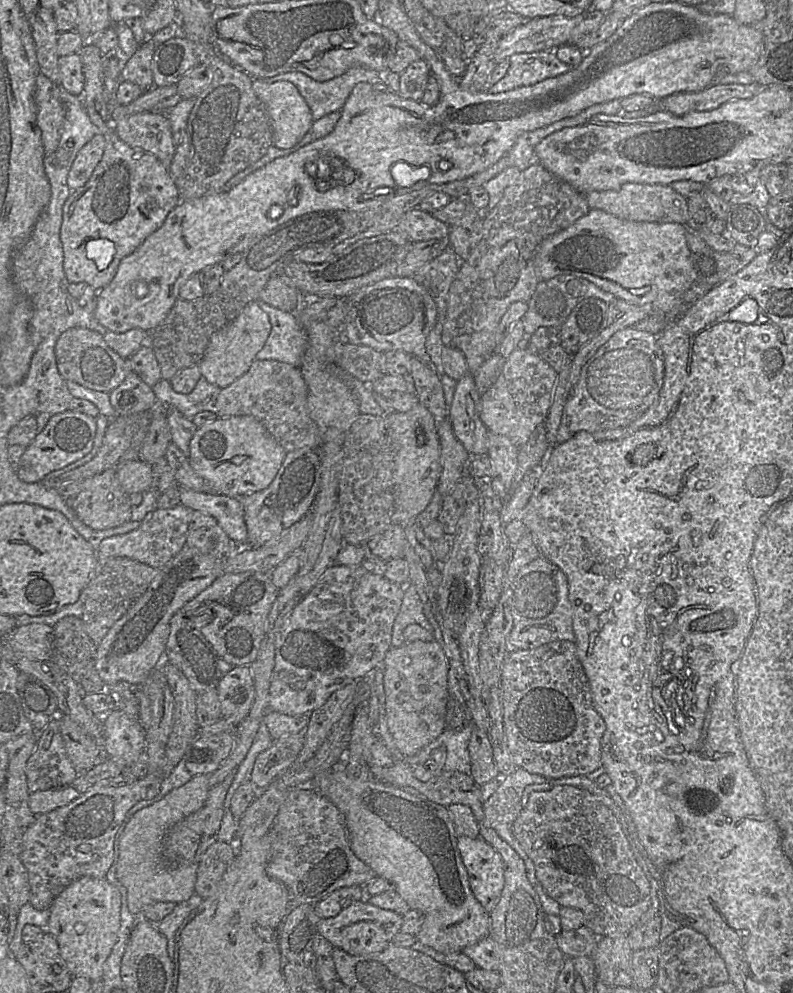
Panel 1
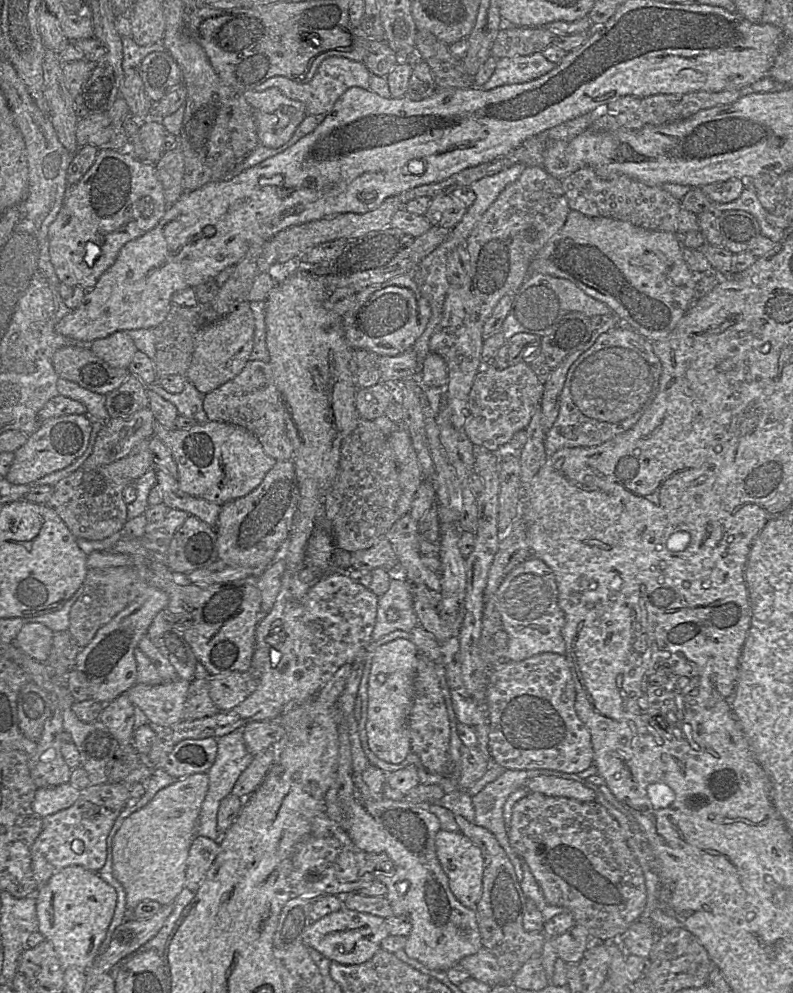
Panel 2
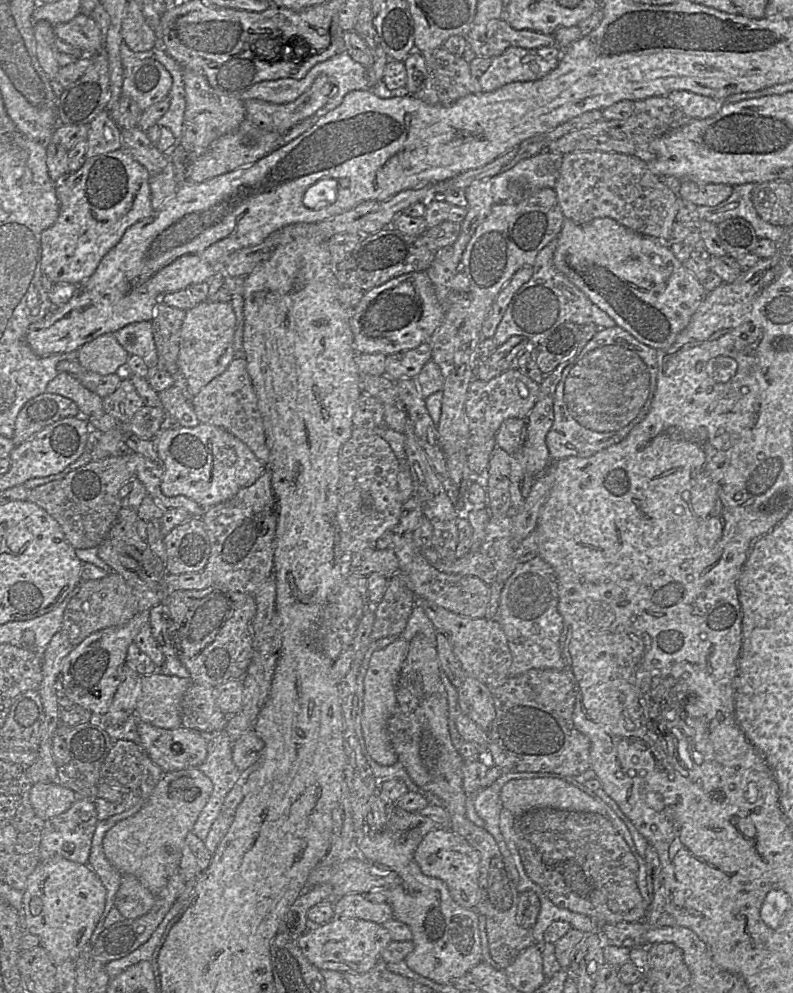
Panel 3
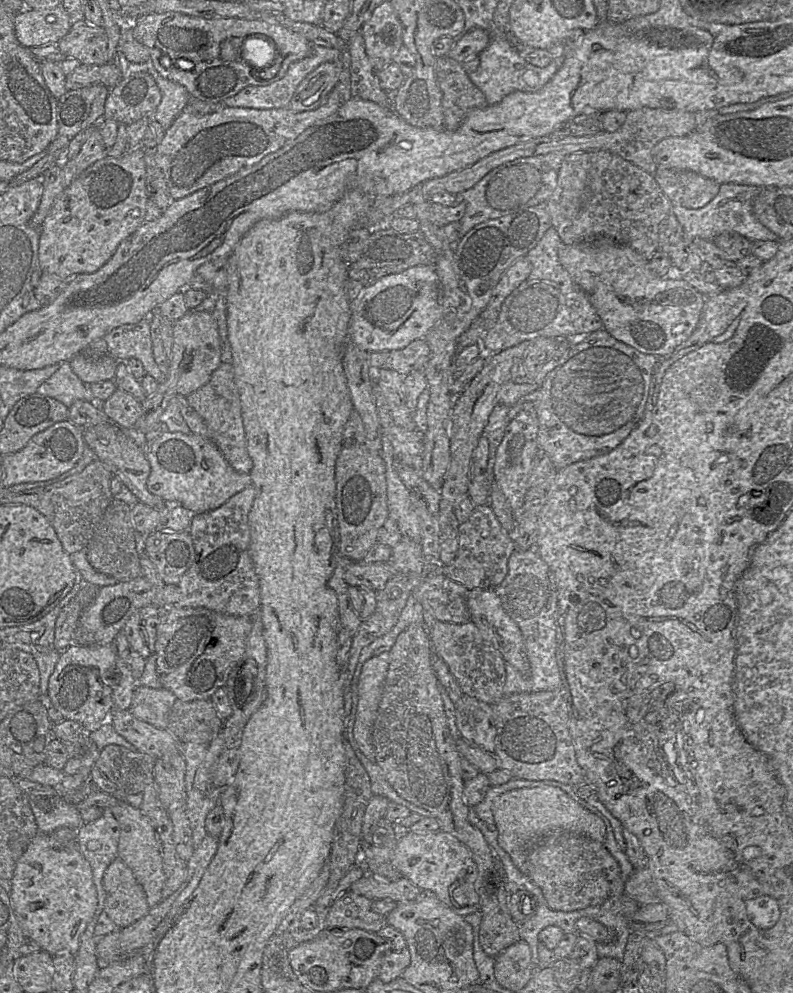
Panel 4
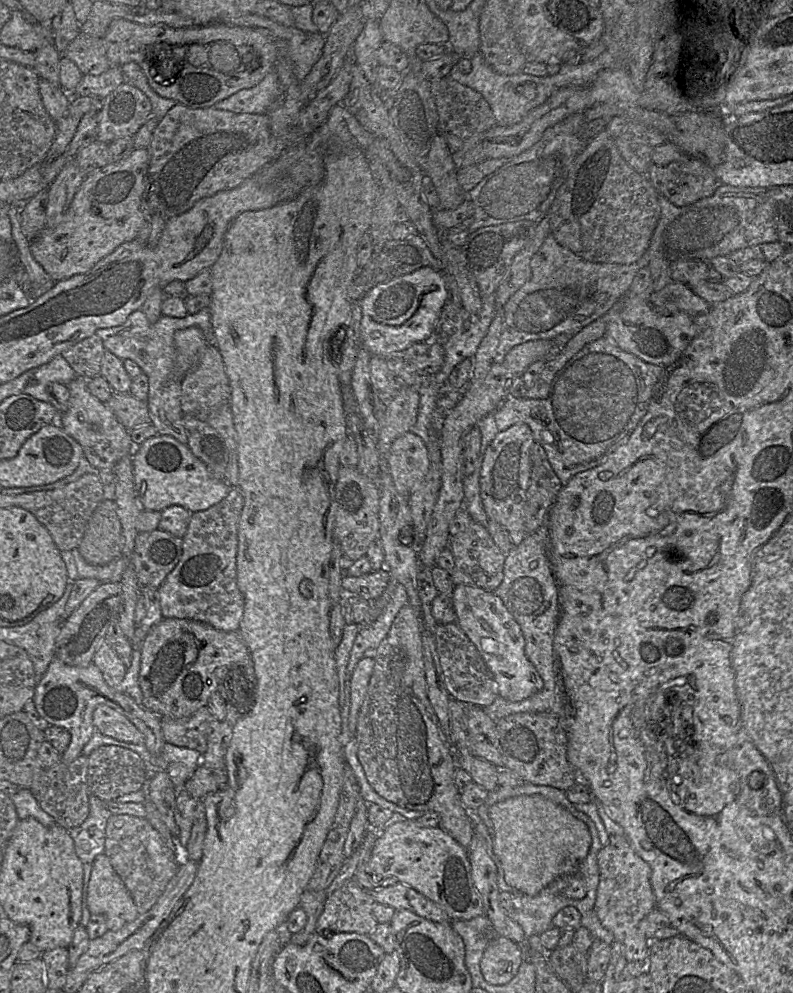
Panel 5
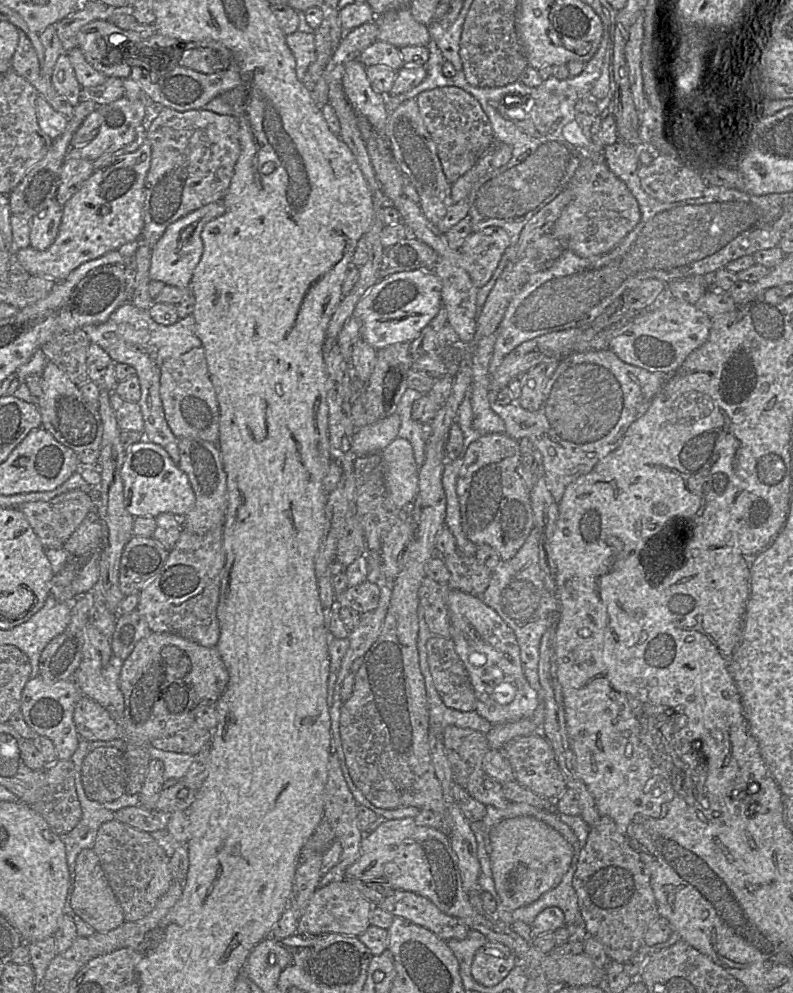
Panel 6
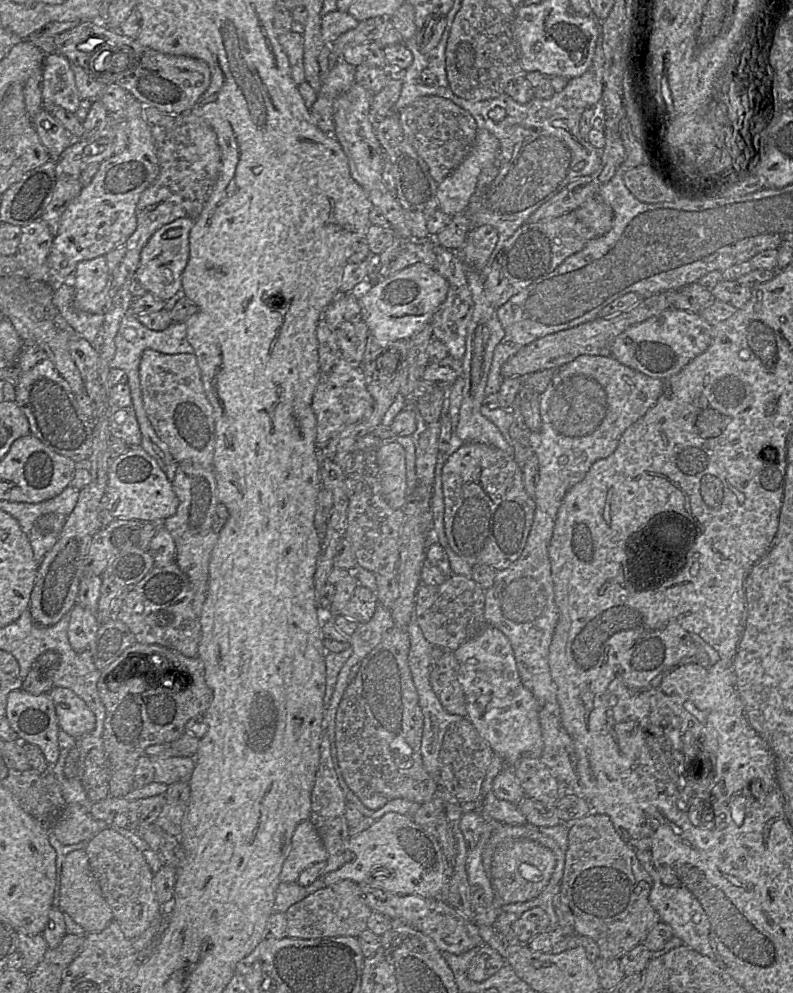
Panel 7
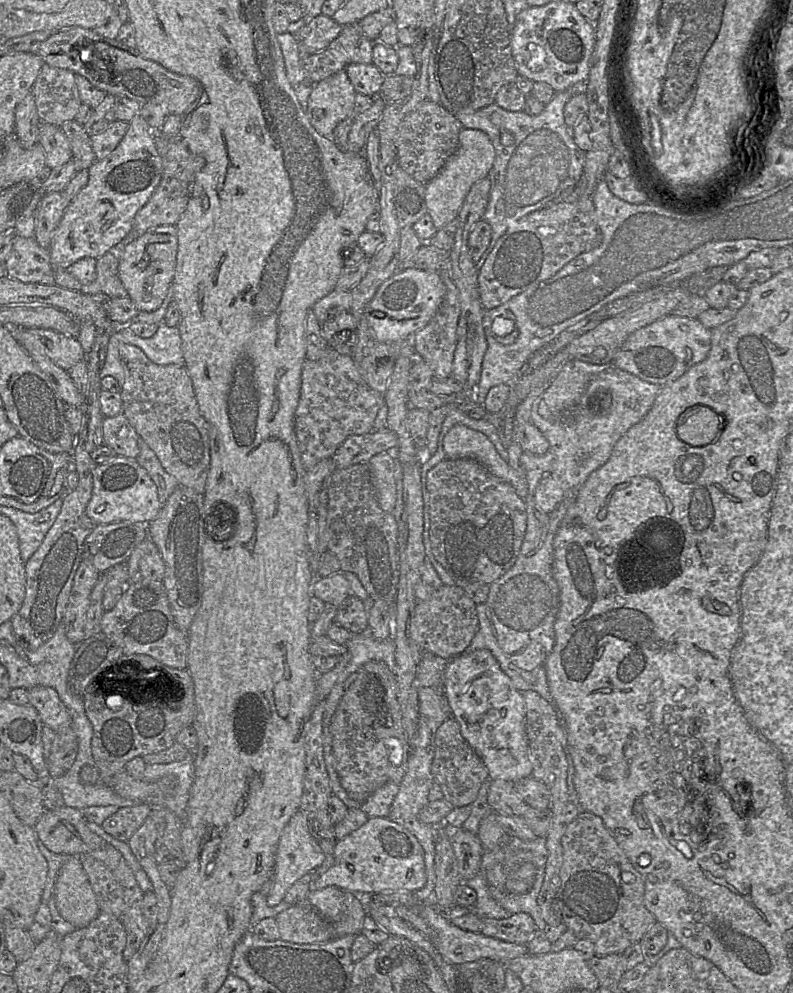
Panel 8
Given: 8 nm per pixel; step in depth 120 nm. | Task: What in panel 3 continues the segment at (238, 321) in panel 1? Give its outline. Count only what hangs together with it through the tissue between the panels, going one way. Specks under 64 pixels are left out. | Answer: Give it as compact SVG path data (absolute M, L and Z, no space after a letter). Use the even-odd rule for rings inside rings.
M205 300L186 310L180 331L178 369L187 381L188 392L196 396L234 360L233 339L236 316L229 302Z

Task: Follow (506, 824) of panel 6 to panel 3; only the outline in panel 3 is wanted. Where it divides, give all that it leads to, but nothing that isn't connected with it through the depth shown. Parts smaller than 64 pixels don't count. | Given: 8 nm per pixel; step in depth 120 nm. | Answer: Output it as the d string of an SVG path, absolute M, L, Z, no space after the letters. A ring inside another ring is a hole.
M532 778L532 779L514 779L507 782L501 789L500 800L502 807L511 812L515 819L521 817L523 814L534 808L552 808L557 810L565 810L572 812L589 812L597 813L604 816L606 819L610 819L615 825L616 830L630 848L630 851L634 851L634 844L631 834L628 831L624 822L608 807L599 797L595 795L593 791L584 787L582 784L578 784L577 787L571 785L563 780L554 778Z

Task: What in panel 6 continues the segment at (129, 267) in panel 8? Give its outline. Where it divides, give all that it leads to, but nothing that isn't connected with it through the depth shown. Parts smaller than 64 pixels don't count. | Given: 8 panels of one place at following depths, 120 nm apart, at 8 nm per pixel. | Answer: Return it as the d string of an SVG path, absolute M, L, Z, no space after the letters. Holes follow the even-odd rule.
M221 199L194 210L168 225L151 250L150 280L160 281L165 285L178 288L189 287L193 271L203 253L203 242L201 239L203 227L224 212L225 206Z

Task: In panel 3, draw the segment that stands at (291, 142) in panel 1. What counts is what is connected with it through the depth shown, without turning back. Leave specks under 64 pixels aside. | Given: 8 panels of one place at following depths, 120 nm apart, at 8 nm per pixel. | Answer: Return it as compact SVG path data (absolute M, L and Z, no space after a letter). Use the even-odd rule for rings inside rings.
M320 75L308 90L292 102L272 104L258 99L245 100L245 118L262 129L285 134L295 124L324 106L331 90L329 78Z

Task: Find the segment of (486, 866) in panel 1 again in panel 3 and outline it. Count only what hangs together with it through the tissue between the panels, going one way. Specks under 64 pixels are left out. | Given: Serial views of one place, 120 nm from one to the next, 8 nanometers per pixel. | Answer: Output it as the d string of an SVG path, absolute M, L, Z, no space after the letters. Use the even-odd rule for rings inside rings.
M450 829L434 830L427 833L414 853L414 859L423 874L442 880L454 902L464 909L475 909L481 899L478 884L479 855L465 839Z

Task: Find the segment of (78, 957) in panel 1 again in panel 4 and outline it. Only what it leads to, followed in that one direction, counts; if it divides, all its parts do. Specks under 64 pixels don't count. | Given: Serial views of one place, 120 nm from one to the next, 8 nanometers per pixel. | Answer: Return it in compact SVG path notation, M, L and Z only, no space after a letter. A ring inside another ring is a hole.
M38 833L18 859L9 893L16 919L25 934L33 939L42 950L54 956L58 953L70 953L75 956L79 949L80 937L94 916L98 905L96 886L92 869L78 847L59 849L50 844L49 834Z

